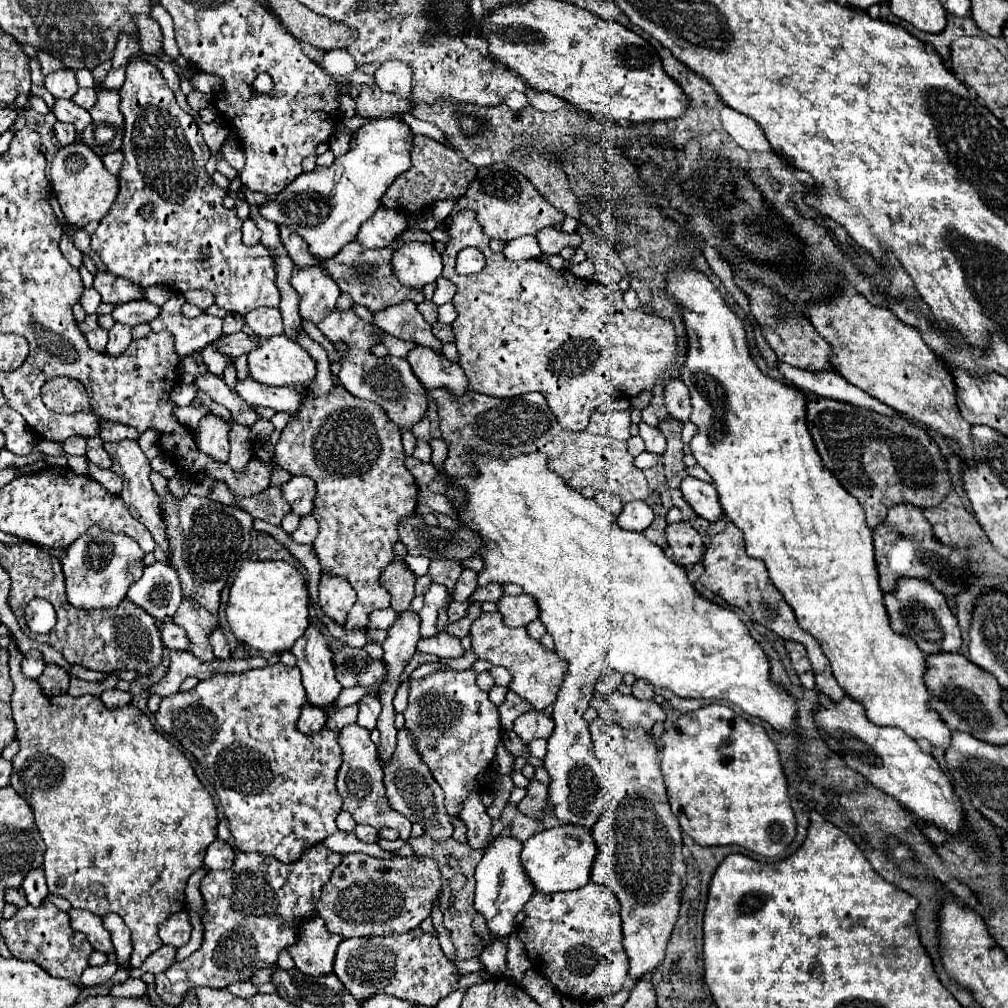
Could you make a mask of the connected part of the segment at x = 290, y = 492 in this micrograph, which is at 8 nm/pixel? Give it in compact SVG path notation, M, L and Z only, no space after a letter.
M293 476L289 482L281 486L283 498L291 504L291 510L297 516L311 514L313 498L315 498L315 482L305 476Z

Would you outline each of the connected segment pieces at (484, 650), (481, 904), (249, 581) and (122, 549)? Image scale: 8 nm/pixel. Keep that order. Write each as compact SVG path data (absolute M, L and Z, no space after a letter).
M483 612L471 624L471 644L479 660L489 660L495 666L505 666L513 680L509 690L513 690L523 700L531 702L533 708L547 708L557 698L561 682L567 674L565 658L557 658L553 650L547 650L539 640L527 634L527 628L509 628L499 612Z
M497 836L485 850L485 856L477 864L475 870L475 880L477 880L477 890L475 890L475 910L485 918L489 934L487 938L479 936L477 946L487 948L495 938L499 936L509 936L515 930L515 914L523 910L525 902L533 896L533 888L529 886L529 878L525 878L525 870L521 870L521 842L513 836Z
M283 560L243 562L229 592L227 622L239 642L245 642L261 654L279 654L291 650L309 626L303 574Z
M97 528L85 532L67 548L67 554L61 558L67 584L67 600L75 608L83 610L117 606L125 598L131 584L135 584L137 578L141 578L145 568L143 556L145 552L137 544L137 540L125 534L113 534Z

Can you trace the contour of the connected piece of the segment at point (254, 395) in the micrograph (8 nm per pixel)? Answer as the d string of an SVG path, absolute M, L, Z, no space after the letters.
M245 378L243 382L235 384L237 394L253 408L273 408L275 412L287 412L291 420L297 418L301 406L303 406L303 396L291 388L275 388L275 386L263 386L255 382L253 378Z

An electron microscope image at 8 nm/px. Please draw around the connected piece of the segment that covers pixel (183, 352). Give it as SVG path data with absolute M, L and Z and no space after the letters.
M175 292L165 304L165 314L151 322L153 332L169 332L175 338L175 352L183 358L199 348L207 346L209 342L217 340L222 335L223 319L209 314L201 314L197 318L185 318L179 314L179 294Z

